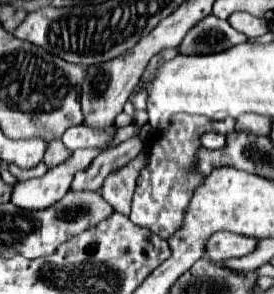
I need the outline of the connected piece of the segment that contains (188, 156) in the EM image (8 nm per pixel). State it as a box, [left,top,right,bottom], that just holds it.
[131,114,235,238]

